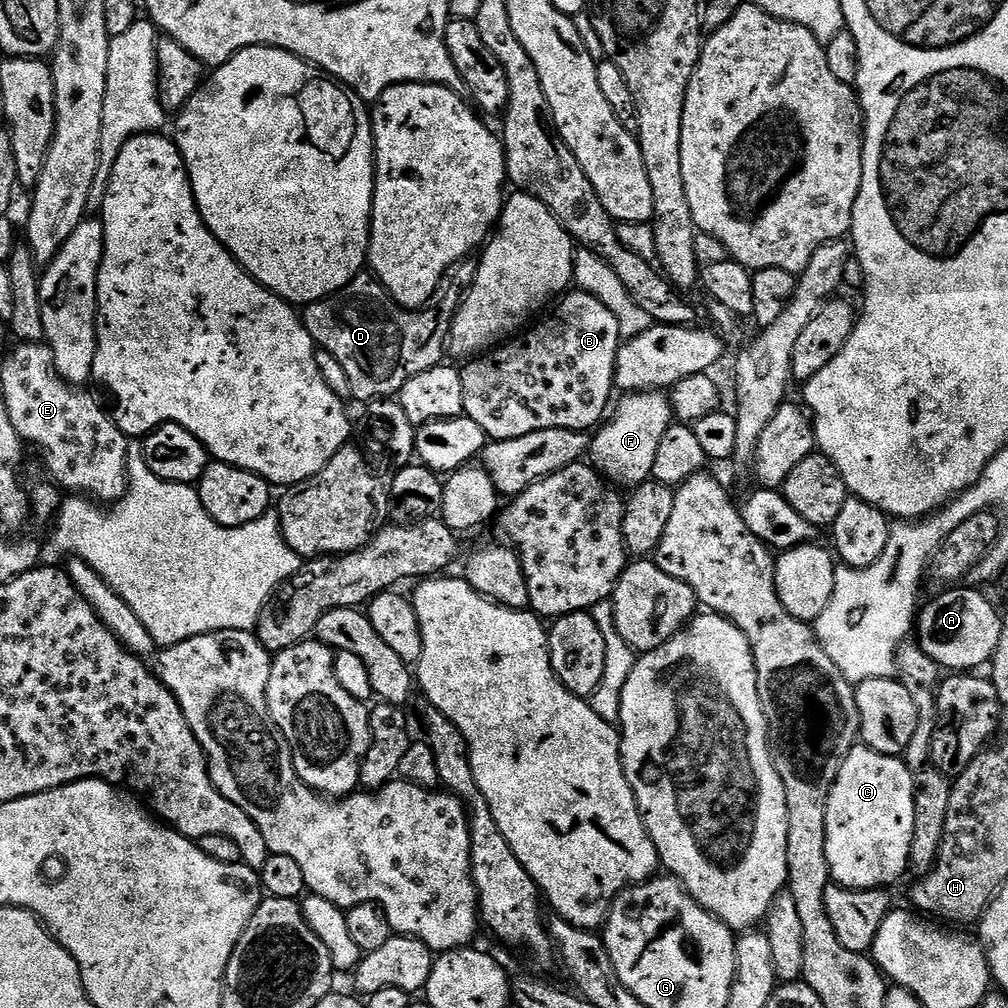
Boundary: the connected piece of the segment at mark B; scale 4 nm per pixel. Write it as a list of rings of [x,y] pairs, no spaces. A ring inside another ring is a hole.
[[[581,290],[569,291],[567,295],[555,305],[555,307],[556,306],[557,308],[554,309],[545,320],[538,321],[539,319],[537,319],[531,327],[527,330],[521,331],[515,338],[509,339],[507,342],[501,343],[499,346],[483,354],[477,355],[475,358],[469,359],[467,363],[465,363],[468,365],[466,365],[465,368],[461,367],[459,369],[460,378],[462,380],[464,415],[471,418],[474,422],[478,422],[478,426],[482,426],[484,435],[489,441],[522,438],[522,434],[534,434],[534,430],[554,430],[555,428],[561,428],[562,430],[582,432],[595,429],[597,425],[605,419],[606,409],[609,407],[608,395],[610,395],[611,392],[614,392],[616,352],[620,349],[622,343],[618,320],[614,318],[614,314],[612,314],[610,310],[607,309],[607,306],[595,297],[594,294],[583,292]]]

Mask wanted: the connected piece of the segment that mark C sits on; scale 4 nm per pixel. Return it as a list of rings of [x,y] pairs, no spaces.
[[[863,746],[849,747],[846,755],[841,759],[826,793],[824,802],[824,849],[826,850],[826,862],[828,863],[828,875],[842,888],[884,888],[892,884],[904,871],[909,871],[908,855],[910,854],[911,839],[914,838],[914,790],[912,772],[907,763],[900,756],[887,756],[881,752],[875,752],[873,748]]]

